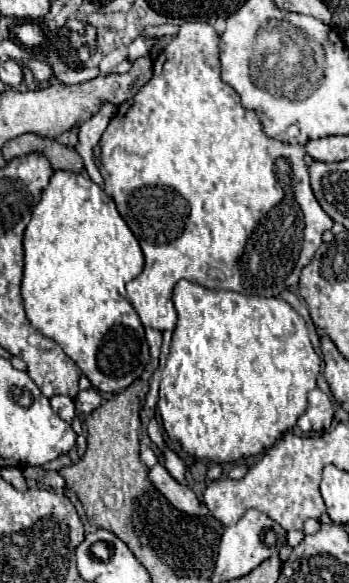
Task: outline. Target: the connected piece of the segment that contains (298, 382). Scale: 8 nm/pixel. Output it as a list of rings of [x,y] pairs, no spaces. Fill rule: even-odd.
[[[178,281],[172,299],[178,323],[162,371],[158,400],[158,413],[168,437],[178,441],[186,453],[220,465],[272,447],[306,411],[306,397],[316,387],[320,373],[320,357],[308,339],[304,319],[284,299],[210,291],[190,281]]]

